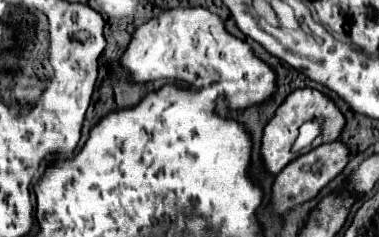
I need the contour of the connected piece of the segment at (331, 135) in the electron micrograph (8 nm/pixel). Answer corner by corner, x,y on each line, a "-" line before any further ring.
298,88
294,90
292,94
286,96
286,100
278,106
274,118
268,122
268,126
264,128
264,136
262,136
262,160
266,164
266,170
270,174
278,174
290,160
294,160
294,154
292,154
292,144
294,140
298,138
298,128
304,124
304,122
310,122
318,116
324,116
326,118
326,126
324,126
324,134
322,134
322,142
334,142
338,140
338,136
342,134
344,130
344,124
346,124
346,118
344,114
338,110
338,106
334,104
334,100
326,94
322,94
320,90
312,90
312,88

